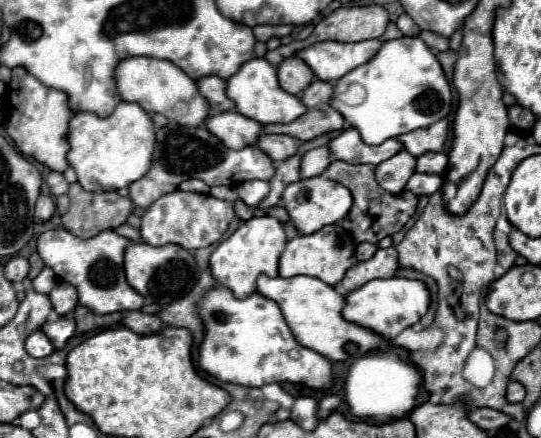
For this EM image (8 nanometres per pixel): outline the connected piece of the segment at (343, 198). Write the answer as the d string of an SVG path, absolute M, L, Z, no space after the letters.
M319 175L319 177L301 179L301 181L295 181L295 183L287 185L287 189L283 191L283 205L285 205L293 225L301 233L315 233L325 225L341 221L349 213L349 209L353 205L353 197L351 197L351 191L347 187L343 187L335 181L323 179Z

